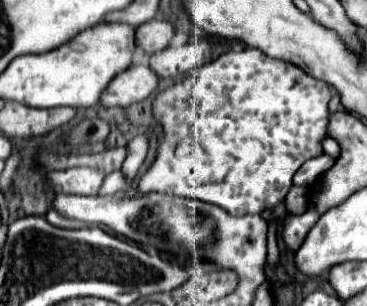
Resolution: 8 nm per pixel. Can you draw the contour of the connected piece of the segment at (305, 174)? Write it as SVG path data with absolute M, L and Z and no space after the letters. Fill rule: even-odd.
M321 154L319 158L311 158L307 164L303 164L299 170L297 170L297 174L295 174L295 186L305 186L305 188L309 188L309 186L313 186L319 178L321 178L321 174L323 172L327 172L331 166L333 166L333 158L331 156L327 156L327 154Z

